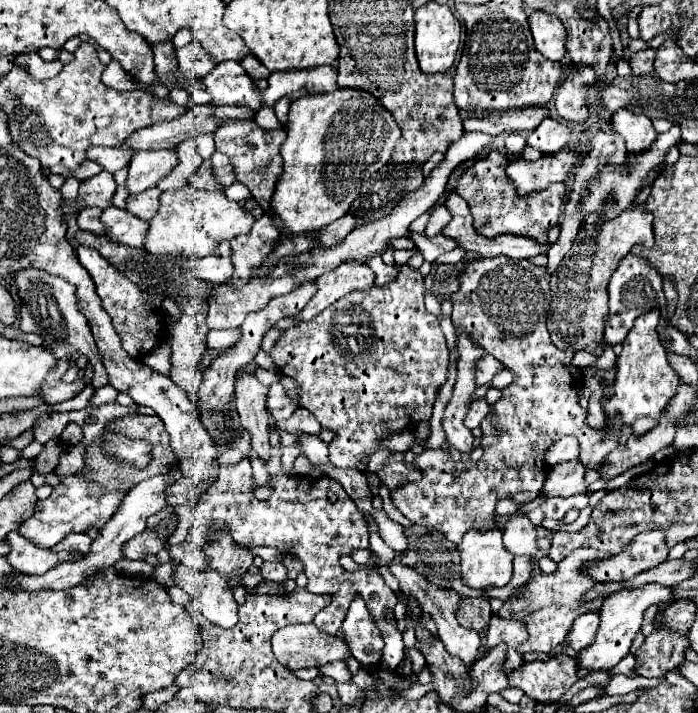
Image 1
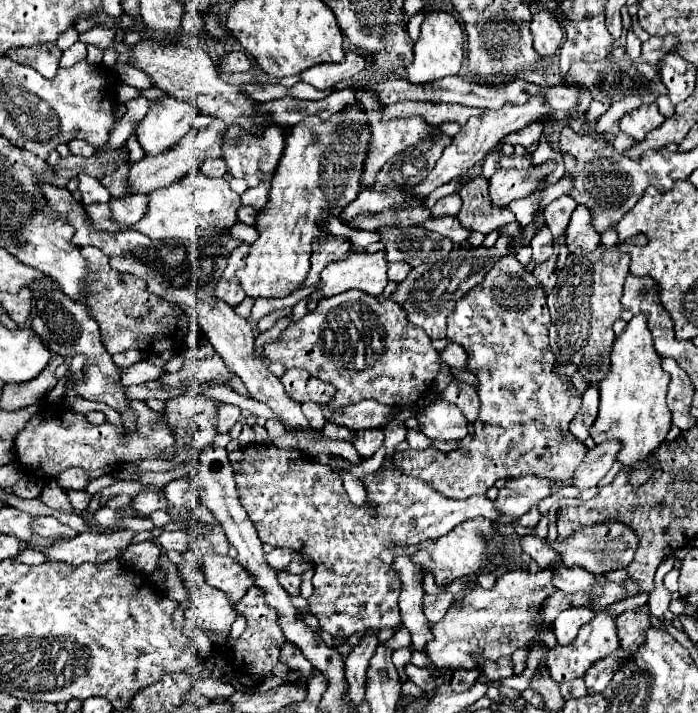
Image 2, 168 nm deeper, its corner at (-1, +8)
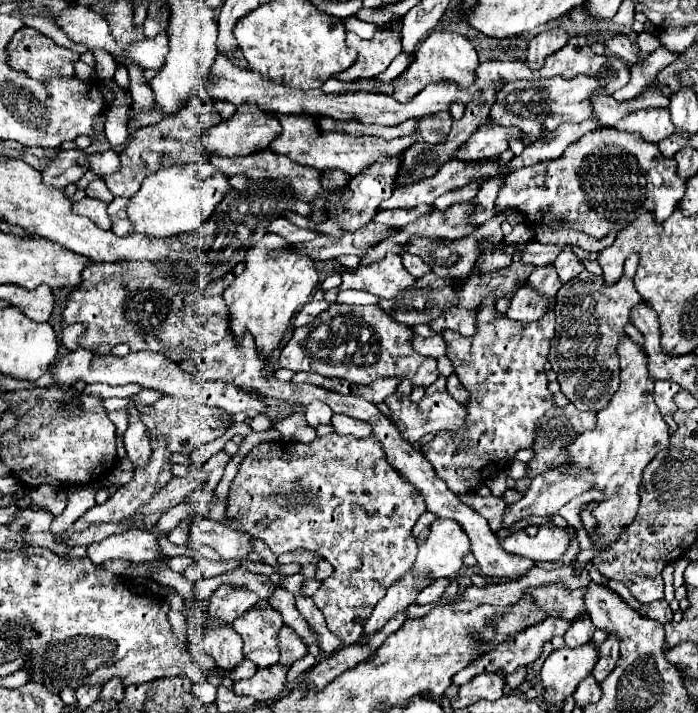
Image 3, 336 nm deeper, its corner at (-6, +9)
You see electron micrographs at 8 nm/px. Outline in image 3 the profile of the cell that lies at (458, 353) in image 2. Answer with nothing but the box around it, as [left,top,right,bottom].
[413,336,447,358]

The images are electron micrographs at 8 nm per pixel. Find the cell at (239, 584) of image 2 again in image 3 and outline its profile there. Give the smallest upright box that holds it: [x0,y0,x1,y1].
[209,584,259,624]

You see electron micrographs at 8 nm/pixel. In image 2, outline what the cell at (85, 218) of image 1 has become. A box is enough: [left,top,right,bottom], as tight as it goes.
[78,173,110,205]

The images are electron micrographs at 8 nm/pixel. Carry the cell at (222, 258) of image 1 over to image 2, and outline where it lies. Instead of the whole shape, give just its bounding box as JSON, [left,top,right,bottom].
[229,222,259,244]

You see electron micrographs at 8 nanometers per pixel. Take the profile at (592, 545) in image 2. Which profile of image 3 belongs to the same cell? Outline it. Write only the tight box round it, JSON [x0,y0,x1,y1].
[501,522,577,562]

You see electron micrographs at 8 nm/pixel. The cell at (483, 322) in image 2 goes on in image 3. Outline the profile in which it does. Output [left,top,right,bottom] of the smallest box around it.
[421,304,557,494]

